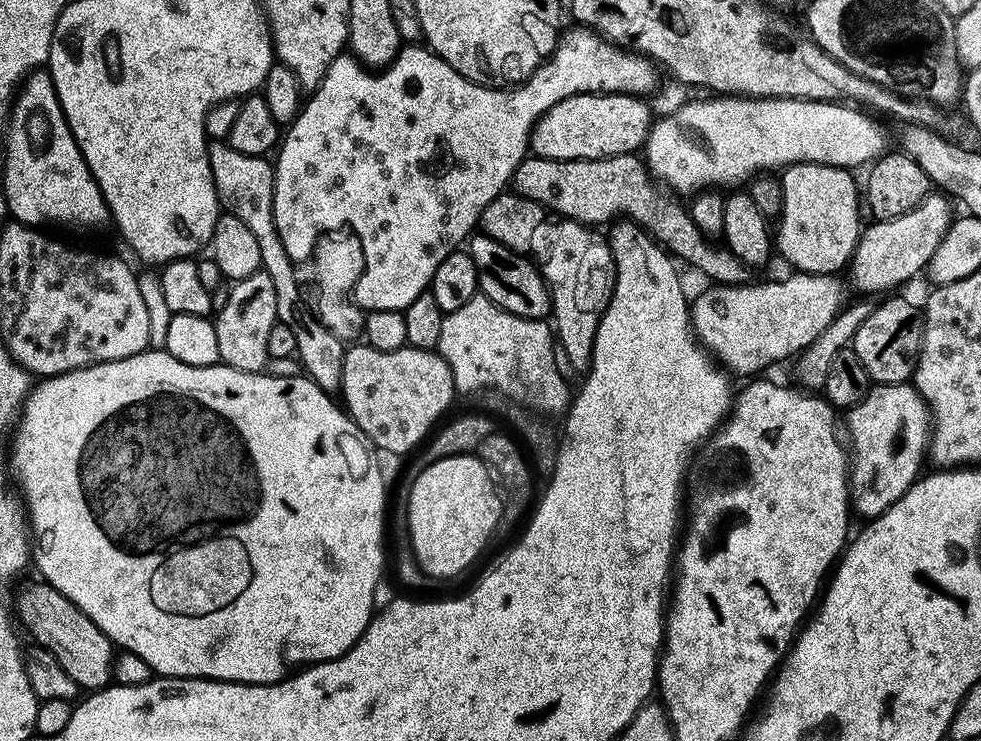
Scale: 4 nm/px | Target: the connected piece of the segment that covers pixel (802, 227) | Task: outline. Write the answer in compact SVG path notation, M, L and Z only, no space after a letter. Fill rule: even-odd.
M789 164L783 169L782 175L779 177L781 186L781 212L778 217L778 225L774 228L774 248L777 253L781 252L790 263L793 269L802 272L815 272L817 274L836 274L841 270L840 267L847 265L852 259L852 251L856 249L857 242L860 241L860 233L862 231L862 223L860 224L860 208L862 212L862 196L856 193L856 180L851 171L847 168L835 168L829 164Z

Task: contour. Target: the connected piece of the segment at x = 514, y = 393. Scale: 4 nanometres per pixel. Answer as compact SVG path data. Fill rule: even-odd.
M479 294L445 315L438 345L441 358L452 371L457 393L497 388L512 400L528 400L529 409L563 413L569 407L570 392L568 396L568 384L556 369L552 348L554 332L544 320L515 316Z

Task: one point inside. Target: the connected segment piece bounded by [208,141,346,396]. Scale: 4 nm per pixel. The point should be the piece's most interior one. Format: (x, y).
(243, 183)

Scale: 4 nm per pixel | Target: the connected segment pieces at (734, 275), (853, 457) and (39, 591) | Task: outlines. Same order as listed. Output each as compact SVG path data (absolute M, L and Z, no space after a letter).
M529 155L514 170L510 188L517 196L538 202L549 213L583 225L607 225L617 218L627 218L640 225L673 257L681 256L702 275L709 276L712 279L709 281L720 286L749 283L748 265L743 264L728 247L710 242L709 237L700 232L689 209L684 204L680 205L675 195L669 194L657 183L639 155L603 156L600 160L547 160Z
M911 383L881 384L873 387L854 407L847 409L848 440L850 445L850 463L848 466L848 486L850 504L860 516L875 518L881 516L887 508L894 506L911 484L921 475L920 463L925 463L930 439L930 413L920 393Z
M43 582L28 584L17 594L14 612L17 617L20 615L25 630L36 639L35 643L58 658L62 670L74 678L77 689L109 687L113 679L114 645L86 614L82 614L82 610L78 610L78 606L74 606L74 602L70 602L70 598Z

